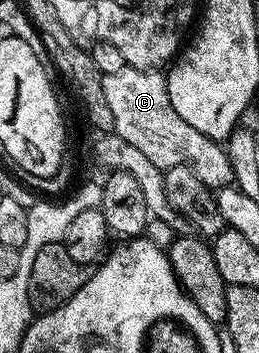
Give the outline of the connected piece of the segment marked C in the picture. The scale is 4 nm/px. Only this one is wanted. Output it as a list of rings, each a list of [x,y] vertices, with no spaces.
[[[127,67],[115,74],[102,74],[102,86],[104,87],[104,99],[108,99],[108,108],[112,111],[113,132],[132,147],[136,147],[136,151],[148,155],[148,159],[152,159],[152,163],[156,163],[158,169],[165,171],[177,165],[188,165],[190,170],[212,191],[225,189],[233,182],[234,172],[230,166],[230,156],[227,155],[225,148],[208,135],[200,135],[200,131],[196,131],[196,127],[184,123],[184,119],[180,119],[180,115],[176,115],[176,111],[172,111],[172,103],[168,99],[166,78],[161,72],[153,69]]]

